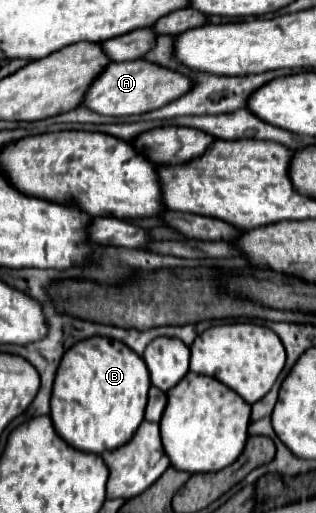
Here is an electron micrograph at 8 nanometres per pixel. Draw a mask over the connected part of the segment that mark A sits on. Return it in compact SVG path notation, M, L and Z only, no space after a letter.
M132 60L132 62L110 62L100 76L90 84L90 88L84 94L84 100L80 106L102 114L102 116L132 116L132 114L144 114L152 112L156 108L162 108L162 104L168 104L170 100L176 100L186 90L190 90L190 80L178 72L166 70L162 66L150 64L146 60Z

